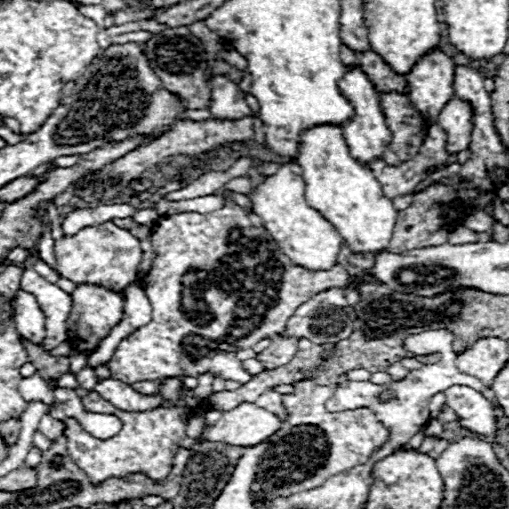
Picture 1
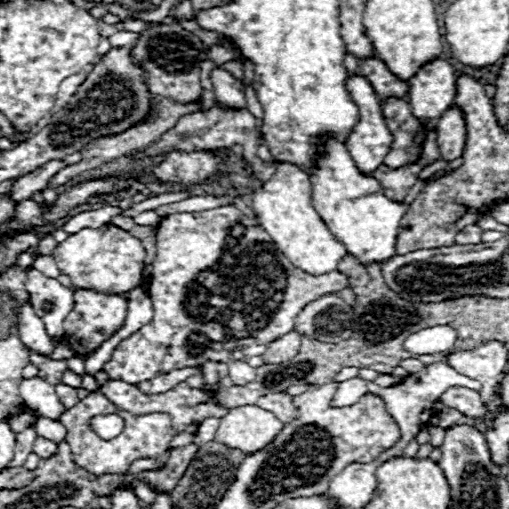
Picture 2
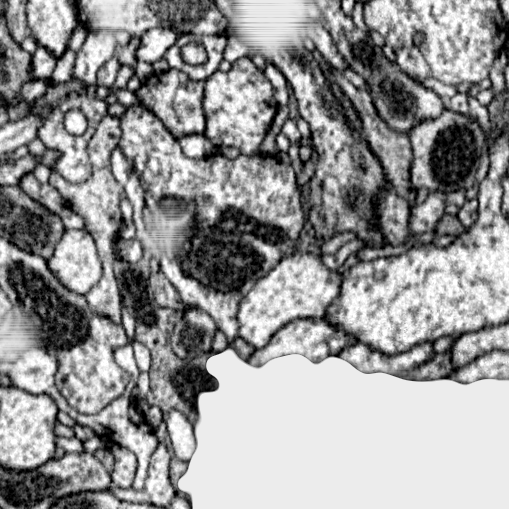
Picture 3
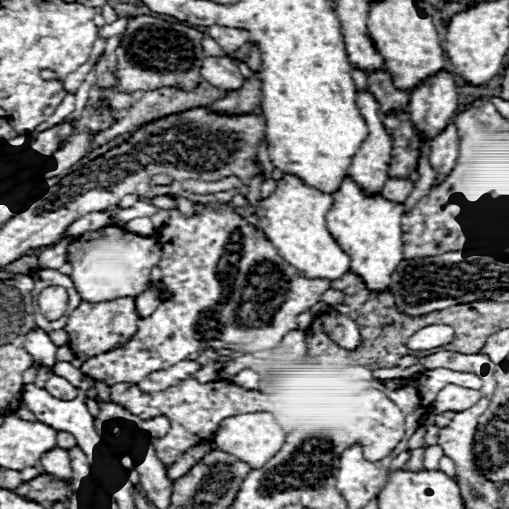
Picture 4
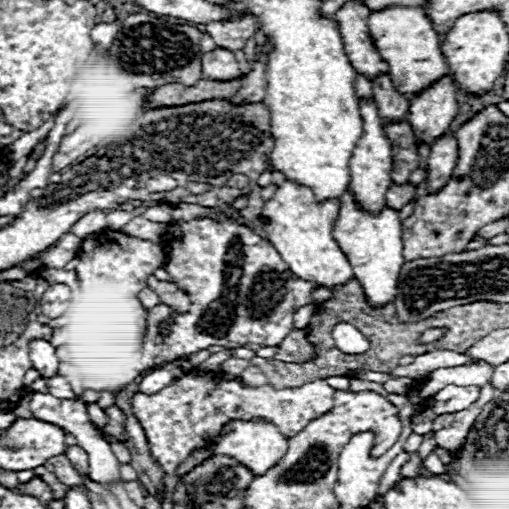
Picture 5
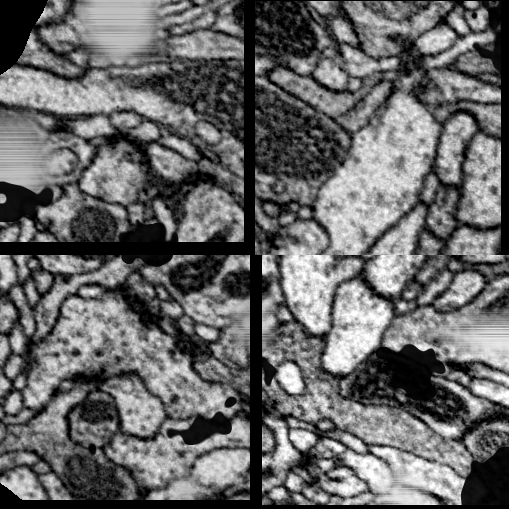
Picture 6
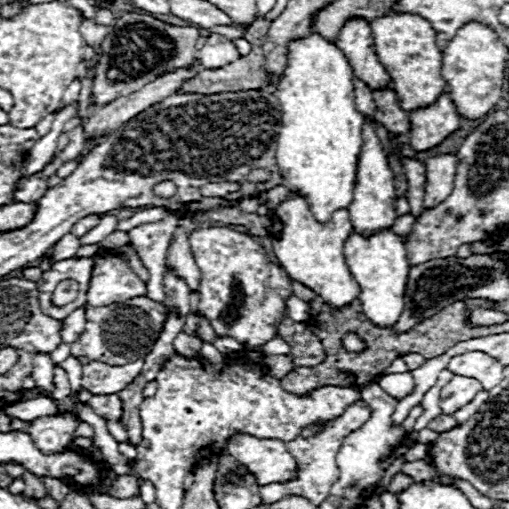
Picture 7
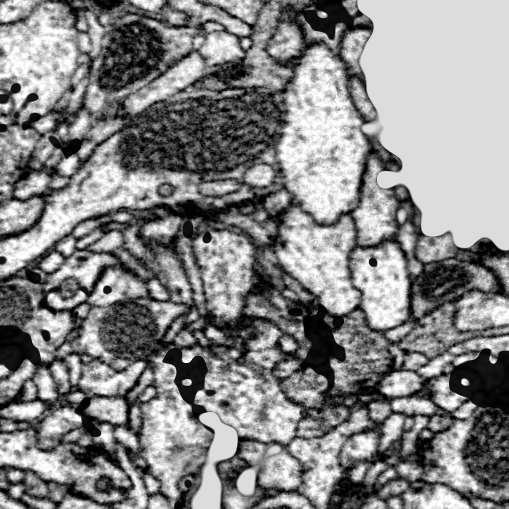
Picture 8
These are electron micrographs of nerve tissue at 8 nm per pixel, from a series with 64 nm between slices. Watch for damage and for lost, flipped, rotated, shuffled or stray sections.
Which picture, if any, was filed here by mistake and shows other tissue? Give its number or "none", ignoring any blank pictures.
none

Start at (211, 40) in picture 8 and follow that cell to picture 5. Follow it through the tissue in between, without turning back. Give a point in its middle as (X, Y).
(221, 64)

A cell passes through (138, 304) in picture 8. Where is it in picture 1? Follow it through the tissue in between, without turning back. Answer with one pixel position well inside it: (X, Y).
(96, 312)

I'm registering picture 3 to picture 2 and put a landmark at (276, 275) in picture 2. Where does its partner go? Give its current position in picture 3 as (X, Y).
(235, 277)

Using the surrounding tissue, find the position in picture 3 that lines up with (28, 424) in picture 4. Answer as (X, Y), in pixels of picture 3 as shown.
(72, 39)

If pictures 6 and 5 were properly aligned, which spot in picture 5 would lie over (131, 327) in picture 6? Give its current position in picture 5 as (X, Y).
(206, 390)

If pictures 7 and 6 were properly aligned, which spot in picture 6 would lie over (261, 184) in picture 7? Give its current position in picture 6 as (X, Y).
(293, 202)

